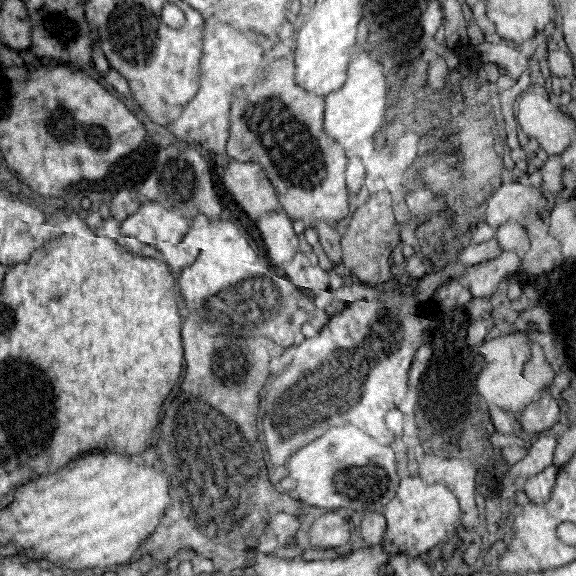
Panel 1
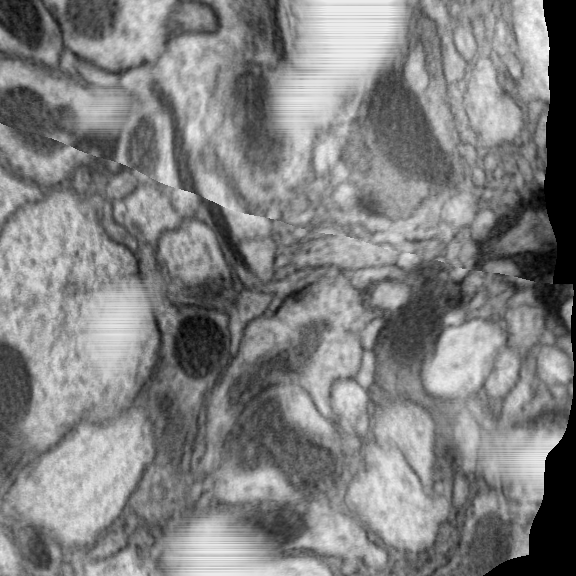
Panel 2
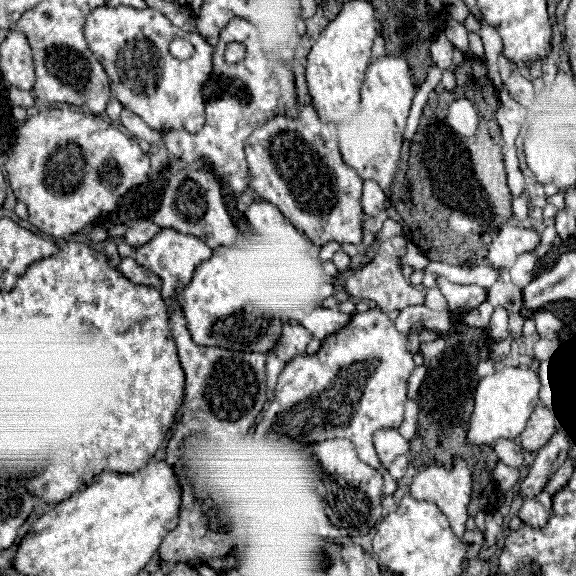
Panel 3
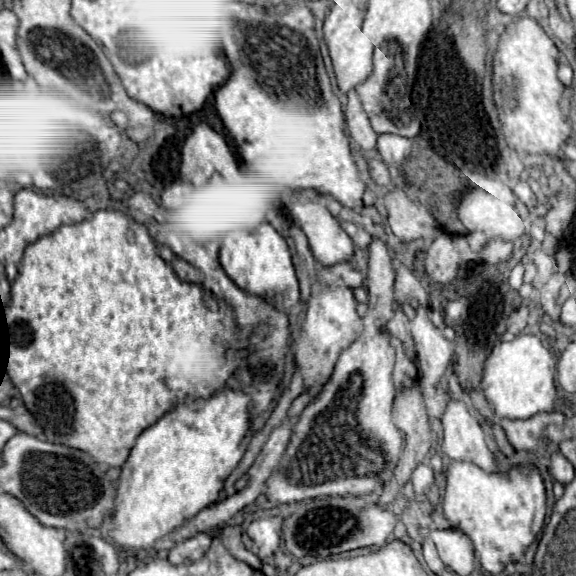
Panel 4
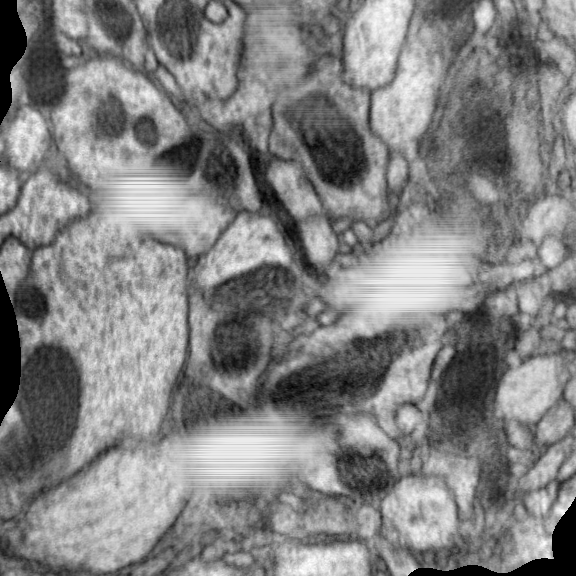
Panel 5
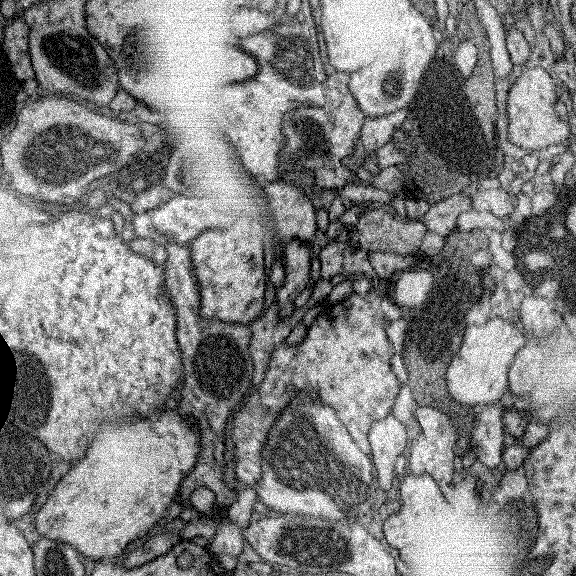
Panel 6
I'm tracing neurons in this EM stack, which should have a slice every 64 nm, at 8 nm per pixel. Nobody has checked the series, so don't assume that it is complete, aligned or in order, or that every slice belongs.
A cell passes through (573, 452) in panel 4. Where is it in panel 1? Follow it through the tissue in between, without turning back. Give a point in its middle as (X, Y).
(504, 420)

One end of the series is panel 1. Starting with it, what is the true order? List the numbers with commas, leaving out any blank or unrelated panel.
1, 5, 3, 2, 6, 4

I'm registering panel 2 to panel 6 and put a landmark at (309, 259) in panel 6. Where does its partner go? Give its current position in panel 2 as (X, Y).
(270, 259)

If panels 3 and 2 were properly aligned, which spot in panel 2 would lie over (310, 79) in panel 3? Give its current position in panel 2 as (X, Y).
(278, 20)

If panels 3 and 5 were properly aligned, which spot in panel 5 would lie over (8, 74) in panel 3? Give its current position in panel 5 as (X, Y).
(58, 21)

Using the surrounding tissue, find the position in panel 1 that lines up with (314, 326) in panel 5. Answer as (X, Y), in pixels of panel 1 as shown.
(301, 338)

